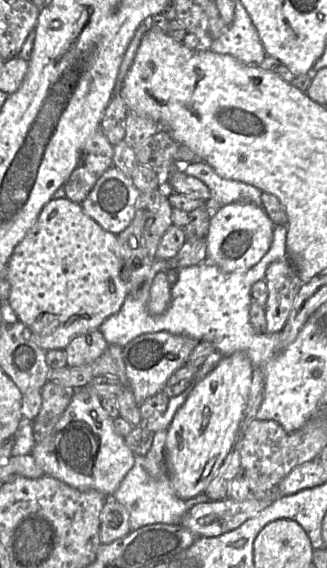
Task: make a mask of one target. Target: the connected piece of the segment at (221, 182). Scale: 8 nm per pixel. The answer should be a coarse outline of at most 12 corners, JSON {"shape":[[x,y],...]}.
{"shape":[[203,161],[178,170],[209,188],[205,208],[212,215],[231,203],[261,207],[263,192],[220,177]]}

